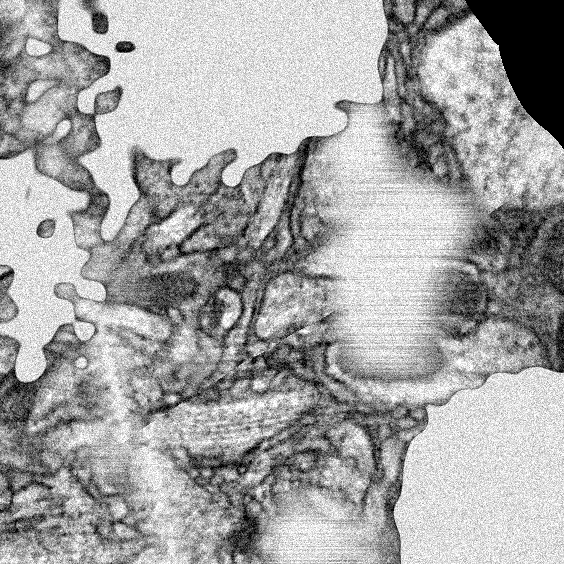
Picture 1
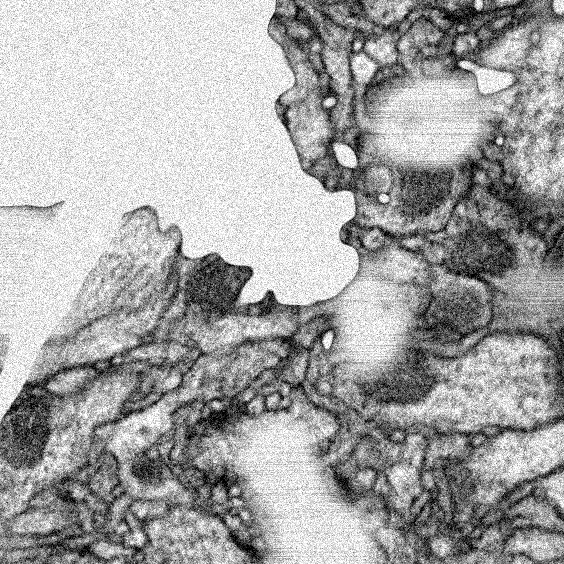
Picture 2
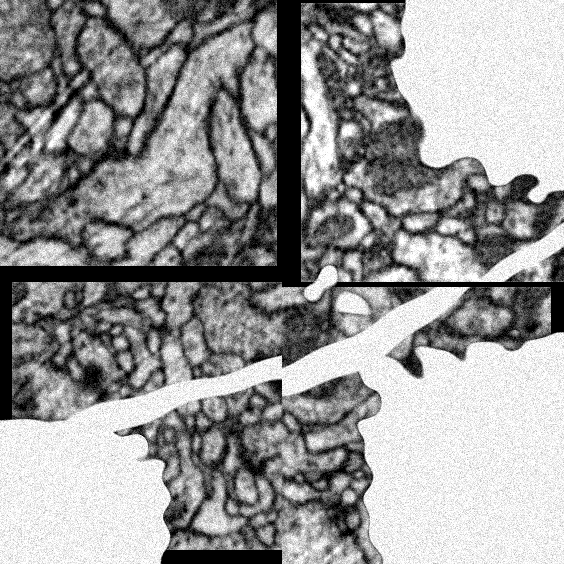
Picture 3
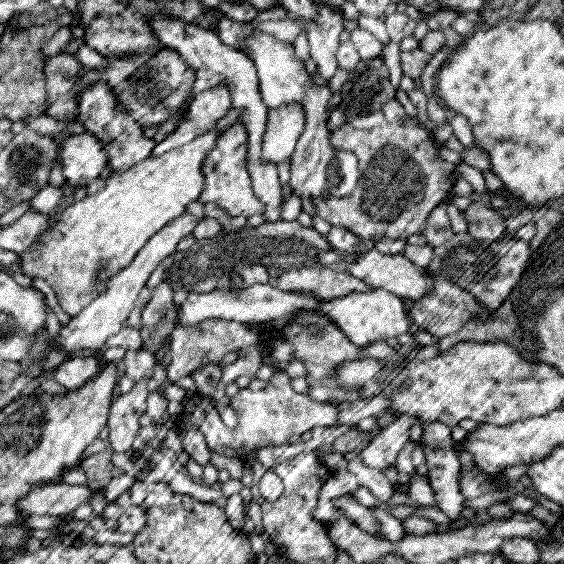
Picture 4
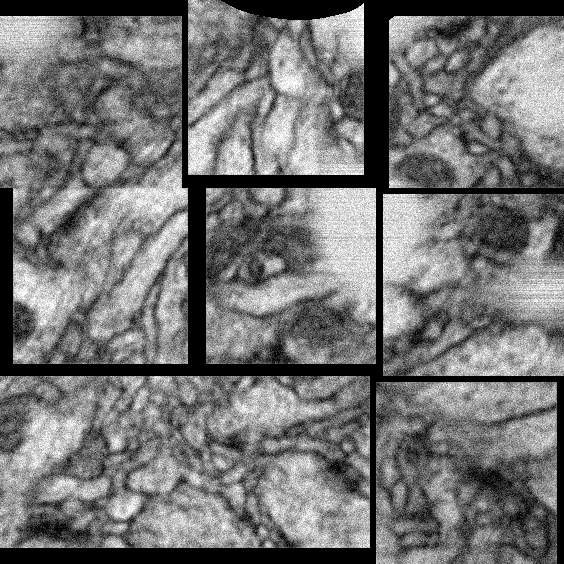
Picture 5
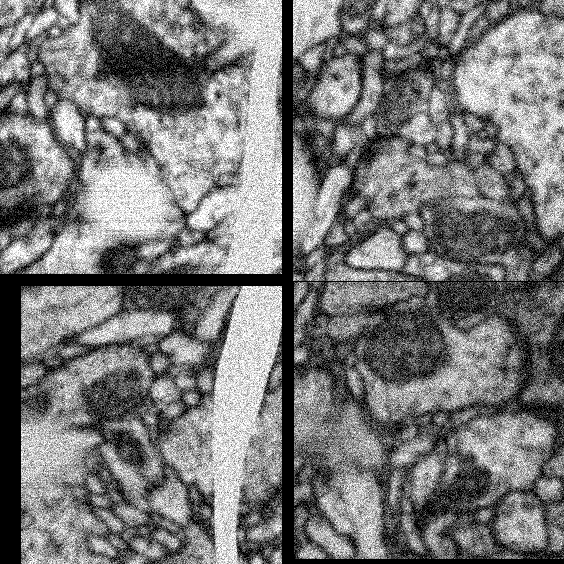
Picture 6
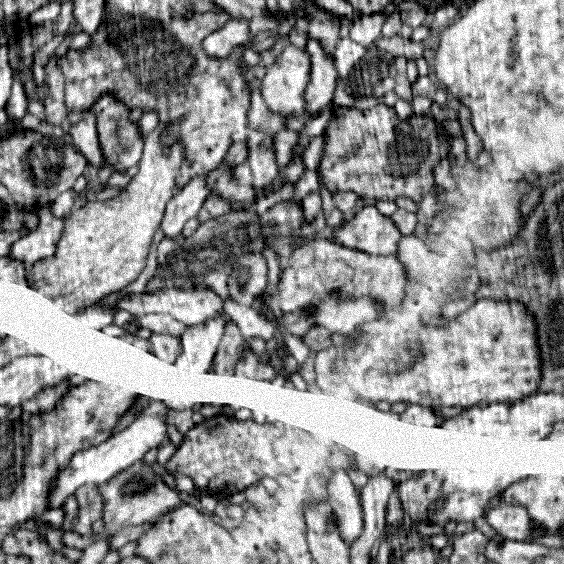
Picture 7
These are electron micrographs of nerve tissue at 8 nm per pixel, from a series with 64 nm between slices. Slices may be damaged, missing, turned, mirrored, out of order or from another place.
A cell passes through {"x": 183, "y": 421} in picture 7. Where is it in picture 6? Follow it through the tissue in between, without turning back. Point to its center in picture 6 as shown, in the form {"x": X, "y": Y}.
{"x": 164, "y": 388}

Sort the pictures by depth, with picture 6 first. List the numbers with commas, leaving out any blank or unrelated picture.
6, 1, 7, 2, 4, 5, 3

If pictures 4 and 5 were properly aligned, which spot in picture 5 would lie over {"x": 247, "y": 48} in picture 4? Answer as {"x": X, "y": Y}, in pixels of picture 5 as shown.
{"x": 260, "y": 27}

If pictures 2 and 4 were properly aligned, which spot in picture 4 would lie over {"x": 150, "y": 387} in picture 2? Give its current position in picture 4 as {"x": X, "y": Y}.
{"x": 133, "y": 368}

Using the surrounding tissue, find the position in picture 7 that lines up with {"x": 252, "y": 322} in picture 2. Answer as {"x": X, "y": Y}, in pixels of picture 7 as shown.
{"x": 232, "y": 297}

